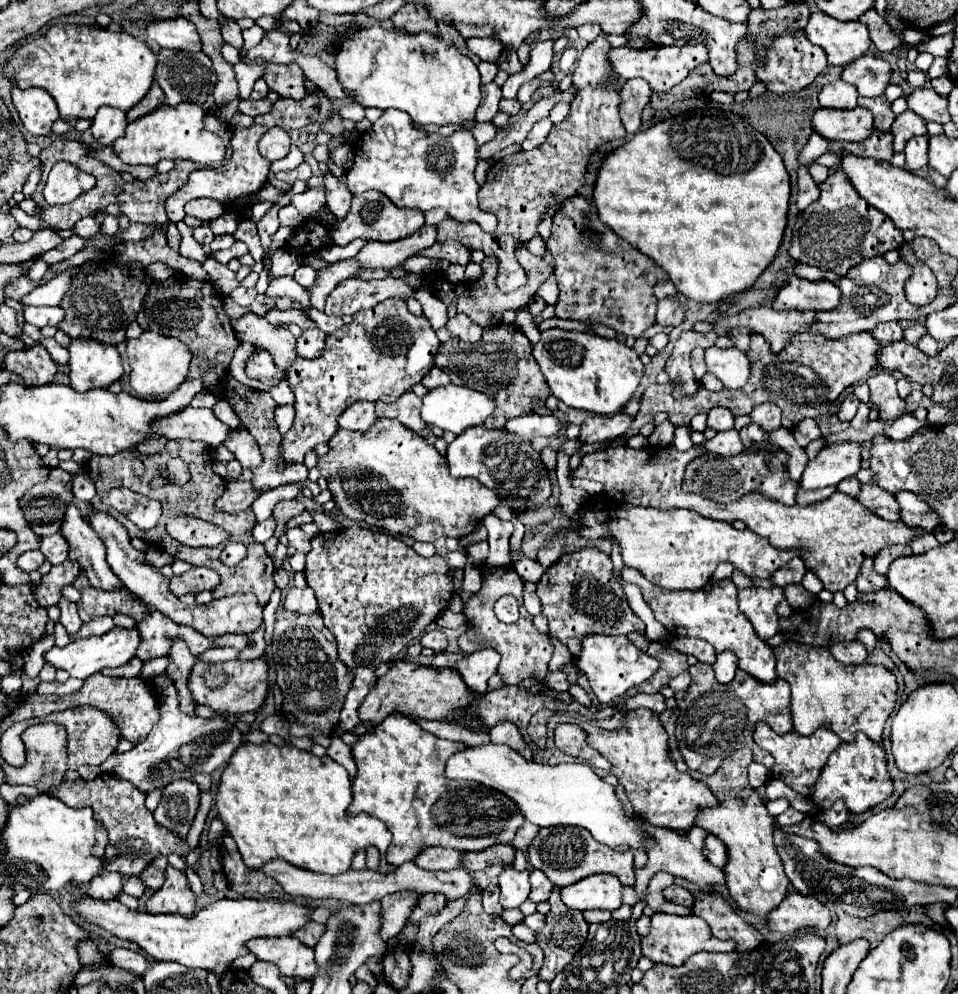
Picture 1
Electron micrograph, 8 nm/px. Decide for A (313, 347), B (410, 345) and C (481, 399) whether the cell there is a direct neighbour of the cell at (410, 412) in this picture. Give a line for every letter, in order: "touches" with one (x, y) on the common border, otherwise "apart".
A: apart
B: touches (395, 400)
C: touches (420, 413)

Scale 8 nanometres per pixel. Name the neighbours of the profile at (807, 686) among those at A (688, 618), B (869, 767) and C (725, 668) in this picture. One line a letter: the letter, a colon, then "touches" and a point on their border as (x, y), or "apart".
A: touches (775, 662)
B: touches (864, 734)
C: apart

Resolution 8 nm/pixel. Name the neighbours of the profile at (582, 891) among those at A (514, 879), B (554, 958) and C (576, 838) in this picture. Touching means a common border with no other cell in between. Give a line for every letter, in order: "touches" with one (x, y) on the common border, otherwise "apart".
A: apart
B: touches (565, 904)
C: touches (595, 874)

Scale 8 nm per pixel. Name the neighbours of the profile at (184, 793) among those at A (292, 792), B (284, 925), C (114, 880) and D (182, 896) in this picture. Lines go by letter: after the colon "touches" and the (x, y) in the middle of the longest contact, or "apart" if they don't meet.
A: apart
B: apart
C: apart
D: apart

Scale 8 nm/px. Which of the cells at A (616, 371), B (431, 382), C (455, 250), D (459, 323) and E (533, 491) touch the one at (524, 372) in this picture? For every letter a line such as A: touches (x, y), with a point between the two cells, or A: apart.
A: touches (540, 370)
B: touches (444, 372)
C: apart
D: touches (468, 341)
E: touches (493, 428)

